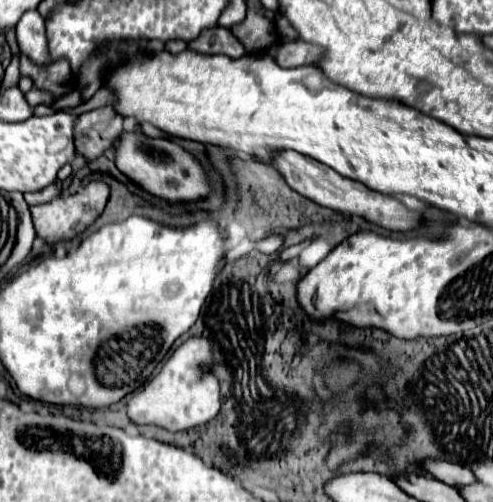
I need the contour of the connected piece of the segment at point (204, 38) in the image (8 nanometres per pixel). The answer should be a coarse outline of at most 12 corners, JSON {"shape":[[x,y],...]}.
{"shape":[[226,27],[202,31],[188,49],[232,59],[246,47]]}

